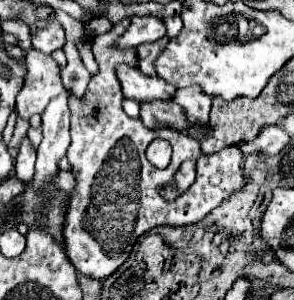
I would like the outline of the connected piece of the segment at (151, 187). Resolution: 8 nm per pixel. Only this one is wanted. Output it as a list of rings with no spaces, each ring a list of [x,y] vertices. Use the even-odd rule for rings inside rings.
[[[130,18],[114,24],[114,30],[102,36],[94,36],[94,58],[100,72],[92,76],[86,96],[78,100],[70,98],[72,110],[72,144],[66,157],[76,178],[76,190],[68,196],[64,216],[64,252],[70,264],[84,276],[104,282],[112,276],[128,258],[136,240],[156,226],[186,226],[200,222],[210,210],[220,206],[232,192],[244,188],[246,178],[240,170],[244,154],[232,146],[222,148],[210,156],[202,154],[200,144],[176,130],[150,130],[140,120],[130,118],[122,110],[122,90],[116,78],[118,64],[138,66],[136,50],[118,50],[114,44],[118,36],[126,32]],[[154,138],[168,140],[172,144],[172,162],[166,170],[158,170],[144,156],[148,144]],[[184,160],[198,160],[198,176],[190,188],[190,198],[178,198],[168,202],[160,196],[160,186],[172,182]]]

